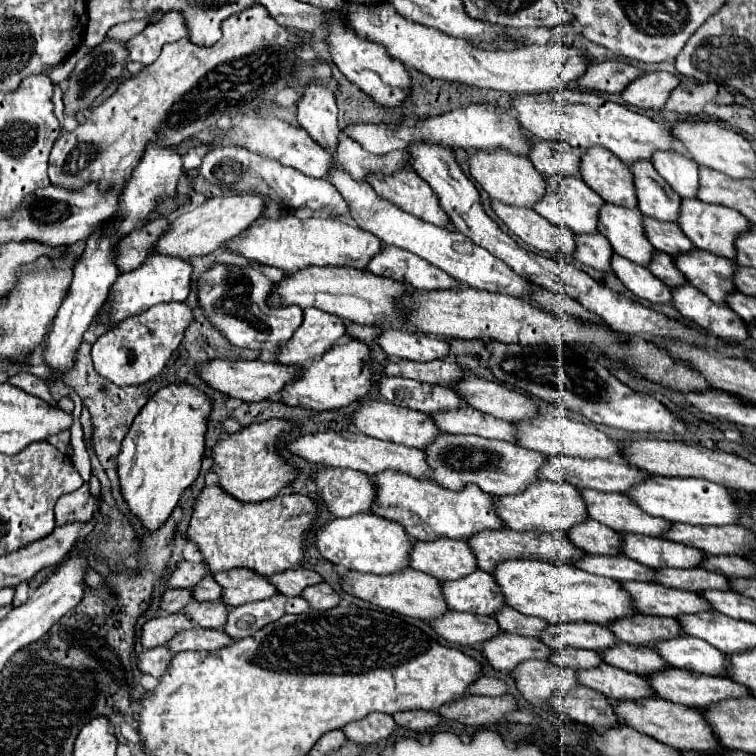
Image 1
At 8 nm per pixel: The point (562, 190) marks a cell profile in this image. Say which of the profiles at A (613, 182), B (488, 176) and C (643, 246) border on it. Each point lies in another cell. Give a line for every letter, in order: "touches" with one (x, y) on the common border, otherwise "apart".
A: touches (592, 188)
B: touches (544, 193)
C: touches (598, 216)

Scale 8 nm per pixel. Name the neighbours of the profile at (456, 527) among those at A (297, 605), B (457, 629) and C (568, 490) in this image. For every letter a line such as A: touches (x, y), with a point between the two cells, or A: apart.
A: apart
B: apart
C: touches (499, 513)

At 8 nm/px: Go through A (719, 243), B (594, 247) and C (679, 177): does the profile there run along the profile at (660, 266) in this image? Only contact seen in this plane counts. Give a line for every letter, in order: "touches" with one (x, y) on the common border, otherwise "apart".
A: apart
B: apart
C: apart

